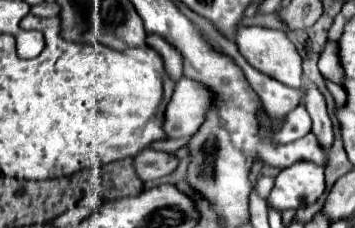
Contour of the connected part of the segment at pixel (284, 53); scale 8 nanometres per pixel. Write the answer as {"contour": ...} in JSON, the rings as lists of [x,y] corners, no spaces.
{"contour":[[[246,26],[246,28],[238,30],[234,42],[250,66],[254,66],[262,74],[266,74],[266,76],[290,86],[290,88],[302,88],[300,54],[298,54],[298,50],[294,50],[294,44],[288,40],[284,30],[270,30],[270,28],[262,28],[262,26]]]}

